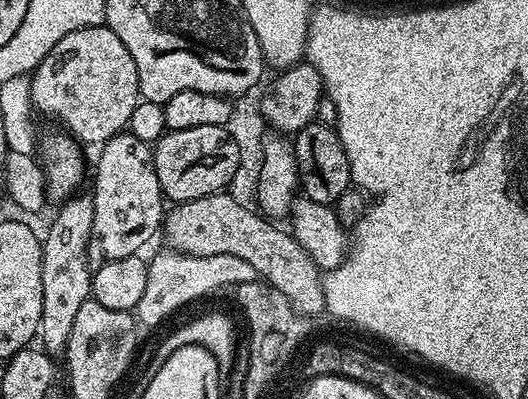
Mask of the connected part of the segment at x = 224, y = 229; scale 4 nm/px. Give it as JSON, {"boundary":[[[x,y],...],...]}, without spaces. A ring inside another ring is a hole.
{"boundary":[[[228,191],[200,199],[180,201],[164,217],[165,243],[171,250],[190,256],[236,255],[256,267],[258,277],[288,298],[295,312],[311,319],[325,310],[323,274],[318,264],[289,232],[277,229],[261,212],[240,207]]]}

